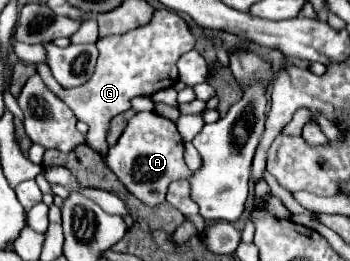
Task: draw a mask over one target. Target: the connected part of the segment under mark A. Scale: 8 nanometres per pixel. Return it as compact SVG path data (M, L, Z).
M139 112L129 120L119 142L109 148L105 164L117 174L117 178L127 186L131 194L135 194L141 202L149 206L157 206L165 200L167 186L173 180L189 178L193 174L183 160L183 152L183 138L175 122L155 112Z

